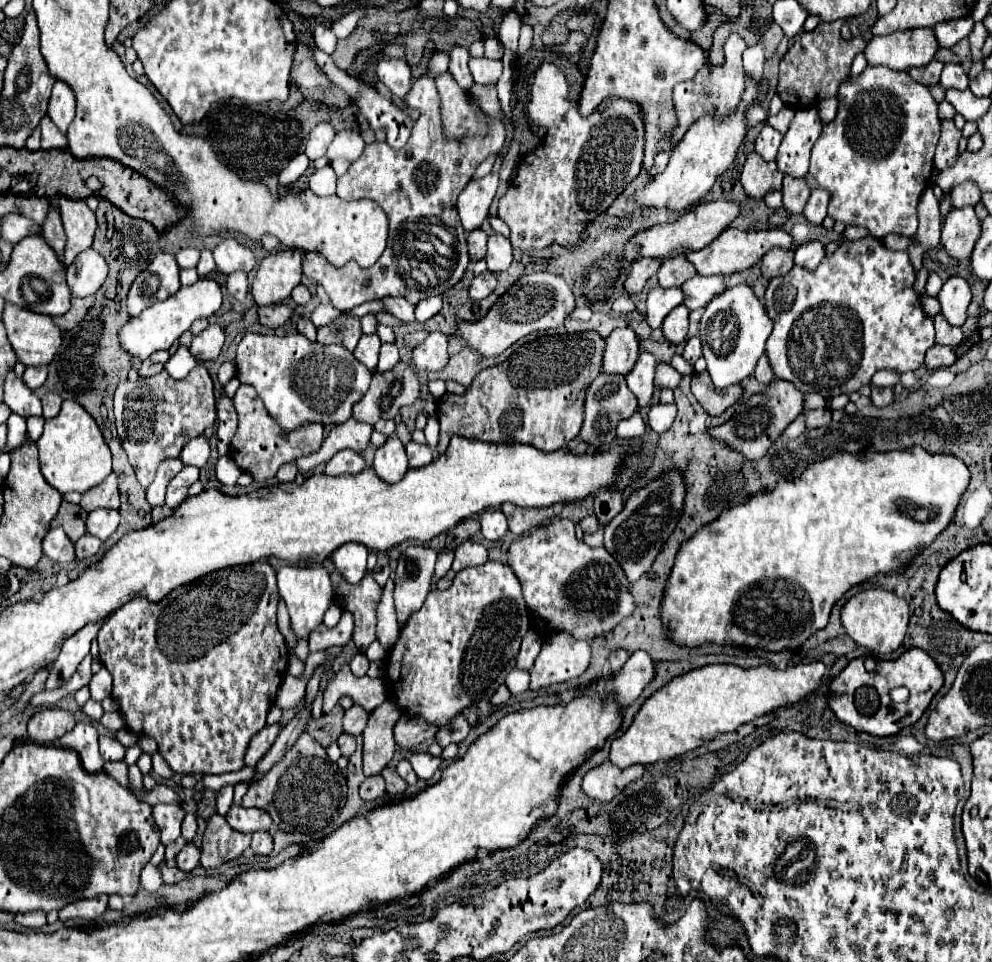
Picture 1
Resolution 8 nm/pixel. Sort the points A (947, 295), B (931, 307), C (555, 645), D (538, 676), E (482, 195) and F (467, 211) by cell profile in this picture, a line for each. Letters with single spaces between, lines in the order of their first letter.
A
B
C D
E F

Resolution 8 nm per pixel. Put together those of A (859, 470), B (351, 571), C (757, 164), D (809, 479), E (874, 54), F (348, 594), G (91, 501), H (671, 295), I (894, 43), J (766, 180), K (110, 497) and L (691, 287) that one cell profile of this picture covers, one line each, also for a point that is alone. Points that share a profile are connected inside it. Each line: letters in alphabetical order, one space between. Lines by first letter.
A D
B
C J
E I
F
G K
H
L

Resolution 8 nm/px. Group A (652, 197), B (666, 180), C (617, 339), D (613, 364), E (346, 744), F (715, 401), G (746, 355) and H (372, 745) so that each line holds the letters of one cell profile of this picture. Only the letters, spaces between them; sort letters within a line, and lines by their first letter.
A B
C D
E
F
G
H

